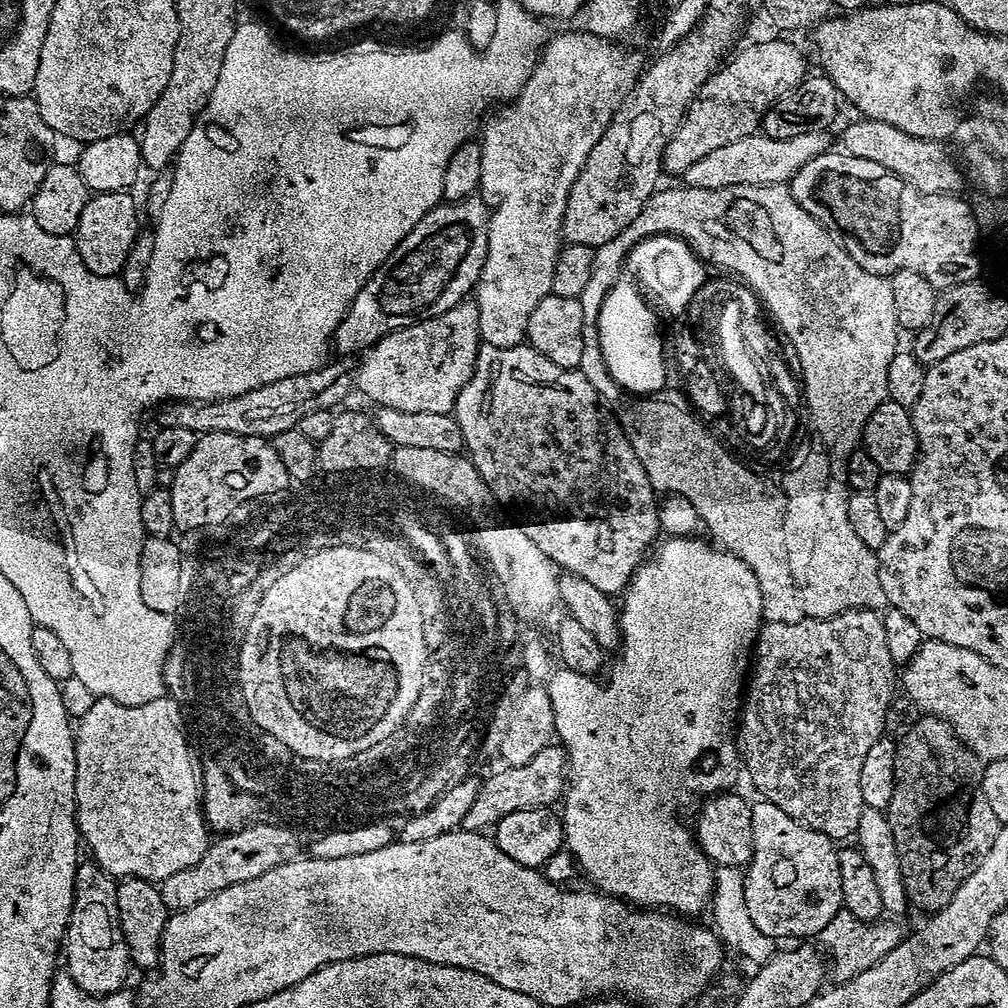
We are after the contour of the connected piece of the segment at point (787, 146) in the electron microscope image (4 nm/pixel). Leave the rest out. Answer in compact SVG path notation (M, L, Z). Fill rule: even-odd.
M809 130L794 138L775 140L763 134L740 137L713 150L694 162L682 174L682 180L690 188L725 188L739 184L779 184L791 181L792 176L806 162L829 151L828 136L824 132Z

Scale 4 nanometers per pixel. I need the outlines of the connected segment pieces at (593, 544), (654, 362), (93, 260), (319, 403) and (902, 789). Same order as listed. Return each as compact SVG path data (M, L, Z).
M525 342L509 348L499 348L481 343L480 352L476 356L476 369L472 371L472 377L458 394L454 415L462 430L464 446L475 475L484 482L497 501L500 499L506 507L513 508L517 512L515 515L519 517L516 520L518 530L522 530L522 534L530 538L534 550L538 550L546 566L552 569L557 577L569 576L570 579L577 580L580 583L577 585L598 597L607 608L616 610L631 592L632 584L637 582L656 548L658 543L656 527L660 521L660 514L657 489L652 487L638 454L634 454L634 446L628 441L628 435L623 432L619 419L615 415L604 416L600 404L602 405L601 397L597 396L590 382L586 382L586 378L579 370L554 366L550 358L538 354L531 344Z
M624 281L613 283L600 300L596 318L598 338L597 347L603 356L603 362L607 366L612 380L621 387L623 391L636 392L632 394L652 395L661 386L660 372L656 368L663 368L662 354L660 348L628 348L628 288Z
M97 192L89 195L86 206L80 208L80 217L74 233L76 249L94 276L116 276L127 257L136 233L136 204L123 192Z
M344 354L339 358L340 360L336 360L333 364L328 364L329 362L321 363L320 367L311 371L311 372L303 372L300 376L291 376L290 378L282 378L278 382L270 382L266 386L258 386L254 390L248 390L246 394L238 394L234 398L222 398L221 400L205 400L203 402L198 400L181 400L179 402L168 402L163 405L159 409L160 412L160 421L158 421L159 427L161 428L169 428L170 426L182 426L186 430L194 430L198 434L203 434L206 432L221 432L222 434L238 434L239 436L262 436L265 438L271 438L277 436L278 434L282 434L286 430L290 430L293 426L299 425L300 419L302 418L302 414L310 414L310 410L322 410L323 408L327 408L329 410L335 409L340 399L343 398L344 395L347 394L348 391L353 391L354 388L354 360L351 355Z
M921 718L919 722L907 732L905 736L899 737L895 741L892 749L894 754L894 794L892 795L892 804L888 807L886 819L888 829L892 835L892 849L894 850L894 858L898 866L898 878L902 882L902 894L904 895L904 903L909 909L916 911L920 916L928 916L931 912L936 912L939 908L944 908L956 896L956 891L960 887L967 885L972 879L972 875L978 870L978 866L982 862L982 858L988 852L990 846L990 838L994 834L998 821L994 818L994 814L990 814L990 805L986 802L986 794L982 794L982 774L980 766L981 757L976 755L974 750L970 750L970 746L966 746L959 740L955 734L944 725L942 720L933 720L931 718Z

